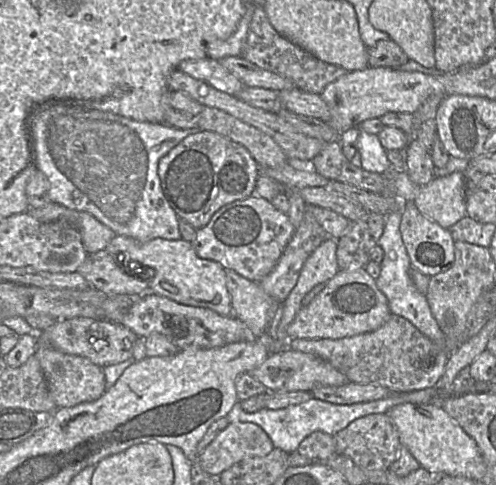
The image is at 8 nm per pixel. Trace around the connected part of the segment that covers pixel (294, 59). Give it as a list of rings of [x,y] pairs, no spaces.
[[[263,3],[255,4],[248,36],[240,57],[259,68],[289,79],[295,85],[295,88],[315,94],[320,94],[328,84],[348,73],[346,69],[340,66],[319,60],[281,36],[269,22]]]

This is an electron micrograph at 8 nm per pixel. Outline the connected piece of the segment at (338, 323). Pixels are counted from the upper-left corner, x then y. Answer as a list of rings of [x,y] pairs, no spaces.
[[[360,268],[354,271],[339,271],[333,278],[331,278],[325,285],[324,289],[305,307],[302,307],[295,316],[292,323],[288,326],[286,331],[287,339],[341,339],[345,337],[351,337],[367,332],[374,331],[383,325],[390,317],[391,312],[388,307],[388,301],[385,295],[379,290],[376,285],[376,281],[372,278],[364,268]]]

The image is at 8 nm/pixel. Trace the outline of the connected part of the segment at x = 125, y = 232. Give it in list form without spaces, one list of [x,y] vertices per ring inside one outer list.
[[[47,101],[37,105],[31,112],[28,119],[28,130],[33,147],[33,159],[35,166],[49,180],[49,198],[51,202],[61,204],[71,210],[87,212],[93,215],[102,224],[110,228],[116,236],[131,237],[139,242],[148,242],[156,238],[166,240],[180,240],[182,236],[179,231],[179,219],[175,211],[168,204],[163,194],[160,179],[158,176],[158,164],[160,159],[171,149],[178,145],[185,137],[200,131],[199,127],[190,129],[179,129],[165,123],[139,122],[111,112],[85,109],[70,102]]]

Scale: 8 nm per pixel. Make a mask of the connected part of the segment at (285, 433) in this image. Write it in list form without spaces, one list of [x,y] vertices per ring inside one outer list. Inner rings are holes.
[[[426,388],[405,393],[393,393],[392,395],[375,401],[362,402],[348,405],[333,404],[312,397],[300,404],[290,405],[282,409],[262,408],[256,412],[246,412],[238,401],[227,414],[230,422],[252,422],[260,426],[270,437],[274,447],[287,453],[296,451],[304,438],[315,431],[322,431],[334,436],[337,432],[347,427],[352,421],[370,414],[385,414],[395,405],[403,403],[423,404],[439,402],[440,391],[434,388]]]

